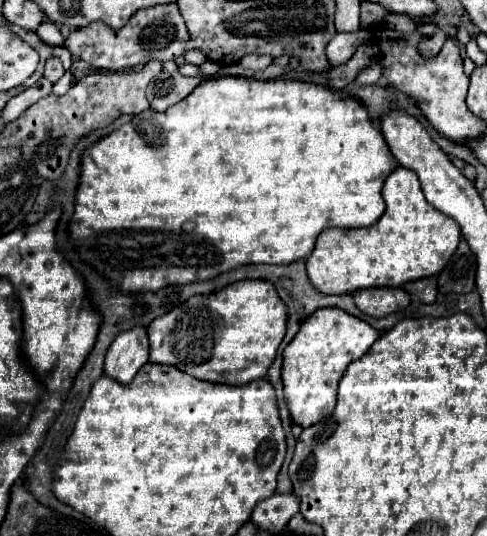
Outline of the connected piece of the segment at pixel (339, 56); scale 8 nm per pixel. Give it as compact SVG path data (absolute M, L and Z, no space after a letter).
M363 29L363 31L359 31L359 33L337 33L333 39L331 39L331 43L327 45L327 61L329 61L329 65L343 65L343 63L347 63L347 59L351 59L351 55L355 53L355 49L361 45L361 43L367 43L367 39L369 39L371 35L369 35L369 31L367 29Z

